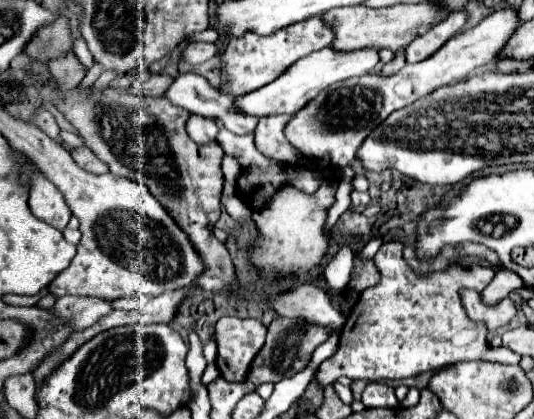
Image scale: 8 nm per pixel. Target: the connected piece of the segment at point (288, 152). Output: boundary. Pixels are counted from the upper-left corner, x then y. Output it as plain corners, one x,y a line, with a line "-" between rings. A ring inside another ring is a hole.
289,114
263,116
263,124
259,124
257,132
255,132
255,144
265,156
279,160
279,162
297,160
299,152
289,144
289,140
283,134
283,130
291,118
293,116
289,116

